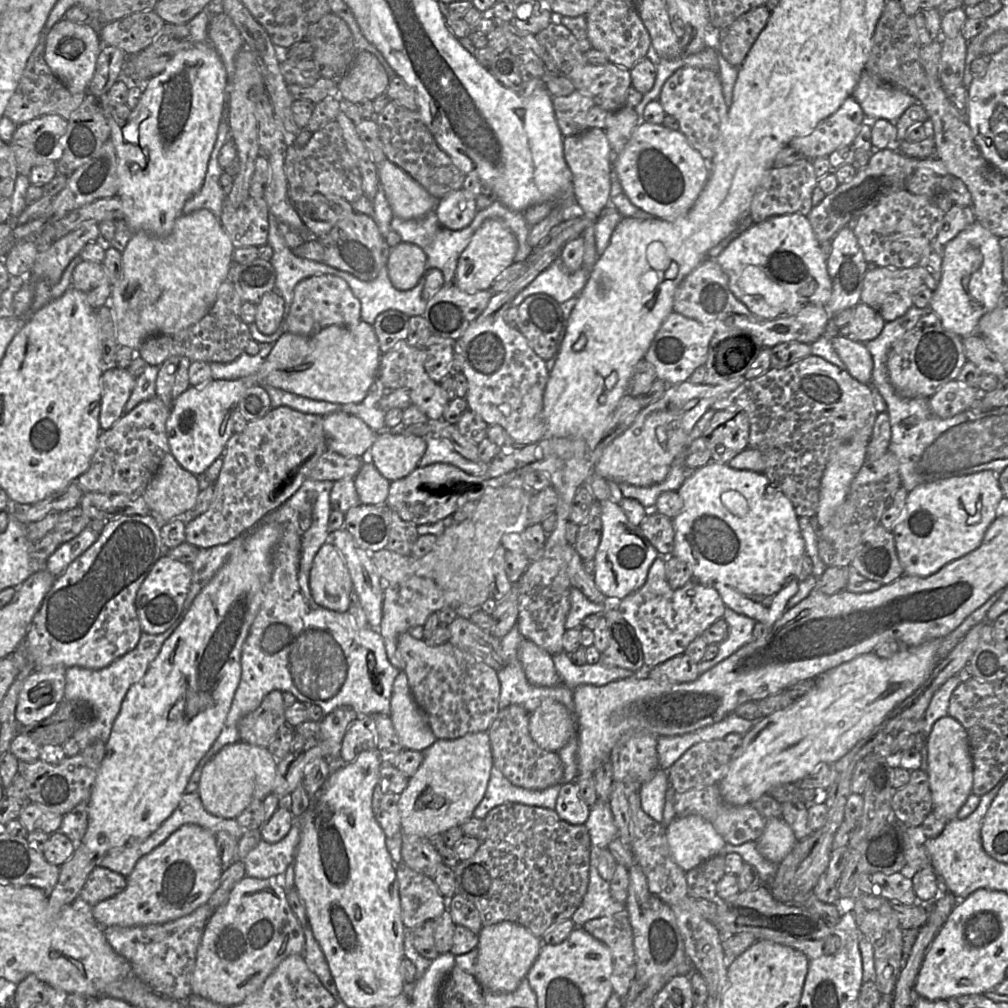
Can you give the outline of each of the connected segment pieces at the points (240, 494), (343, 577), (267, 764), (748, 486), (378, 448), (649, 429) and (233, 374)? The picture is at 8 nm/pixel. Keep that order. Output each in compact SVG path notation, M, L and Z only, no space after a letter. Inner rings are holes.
M286 406L272 408L263 418L249 421L240 433L233 433L223 453L223 465L216 480L215 494L205 513L186 522L185 542L198 548L224 545L246 535L262 519L292 497L308 479L320 456L327 451L323 416L304 414Z
M329 541L314 558L309 587L319 606L339 613L348 612L352 581L341 554Z
M238 741L224 746L204 766L198 790L202 804L210 814L235 819L254 801L263 799L274 788L278 760L267 748Z
M714 461L692 471L676 492L683 500L683 507L672 518L672 555L689 566L695 581L715 589L725 607L772 626L787 609L788 600L798 591L798 563L805 554L804 540L792 503L764 473L736 470L728 464Z
M389 431L378 433L367 459L382 476L393 482L406 477L418 467L427 448L425 438Z
M742 376L720 385L692 384L688 380L677 385L668 385L663 396L643 408L633 423L604 449L593 474L607 481L625 482L640 487L662 482L668 475L673 459L682 451L698 420L718 399L730 394L744 381L746 378ZM658 426L665 430L666 443L658 441Z
M260 344L260 351L256 355L249 355L245 351L235 360L229 363L212 362L212 379L215 380L236 380L258 372L274 344Z

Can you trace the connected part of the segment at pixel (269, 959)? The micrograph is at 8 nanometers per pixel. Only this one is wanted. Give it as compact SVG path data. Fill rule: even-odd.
M245 875L235 884L226 902L214 911L205 926L191 977L192 994L226 1007L239 1004L263 984L283 959L293 954L302 954L304 947L304 928L289 906L282 878L272 876L259 879Z

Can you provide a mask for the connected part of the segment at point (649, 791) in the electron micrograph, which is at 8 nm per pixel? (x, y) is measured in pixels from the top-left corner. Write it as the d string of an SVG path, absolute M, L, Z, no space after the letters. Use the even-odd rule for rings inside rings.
M659 767L640 788L642 809L659 823L663 821L666 791L669 786L667 771Z

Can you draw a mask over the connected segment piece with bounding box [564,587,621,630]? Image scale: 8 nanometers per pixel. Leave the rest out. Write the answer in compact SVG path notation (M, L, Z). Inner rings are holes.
M575 587L570 589L570 609L565 620L565 630L582 627L582 620L591 614L605 615L609 609L615 609L614 603L621 601L618 598L606 598L603 603L593 603Z

